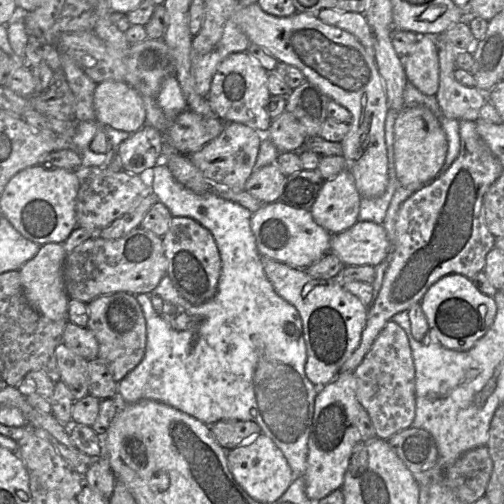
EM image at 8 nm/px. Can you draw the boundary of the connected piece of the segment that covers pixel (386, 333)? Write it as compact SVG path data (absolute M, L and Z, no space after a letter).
M387 322L362 362L355 369L354 376L357 400L369 414L377 437L388 440L399 431L412 427L416 412L415 366L407 335L397 323Z

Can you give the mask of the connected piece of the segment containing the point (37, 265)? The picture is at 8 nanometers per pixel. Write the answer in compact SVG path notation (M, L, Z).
M59 243L41 245L38 253L19 269L25 297L46 318L58 321L68 318L68 297L63 282L63 264L67 252Z

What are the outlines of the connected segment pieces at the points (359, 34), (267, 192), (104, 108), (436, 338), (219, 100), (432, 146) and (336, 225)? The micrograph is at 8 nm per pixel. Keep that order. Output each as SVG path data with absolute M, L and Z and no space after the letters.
M323 9L317 17L325 24L352 34L370 54L374 55L373 37L364 14Z
M275 163L266 165L253 171L244 190L263 204L274 203L279 200L285 178L278 165Z
M106 80L95 89L96 120L102 126L134 133L146 125L146 111L140 93L124 82Z
M461 274L442 277L427 290L420 304L428 323L428 331L421 343L438 344L454 351L471 349L486 334L497 311L493 297L481 293L470 278Z
M236 52L227 56L218 65L207 96L213 115L224 122L242 123L265 134L272 122L268 113L272 96L268 90L268 77L269 72L248 52Z
M423 105L405 107L394 124L394 161L399 186L418 190L442 171L448 150L446 134L431 110Z
M345 169L324 182L309 211L318 225L338 234L358 222L361 199L353 175Z

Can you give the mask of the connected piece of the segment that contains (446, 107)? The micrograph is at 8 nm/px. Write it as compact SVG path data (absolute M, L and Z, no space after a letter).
M442 35L434 37L439 57L439 89L436 98L445 117L458 121L479 119L480 109L487 101L487 95L476 87L461 85L454 72L455 55L459 50L442 41Z

